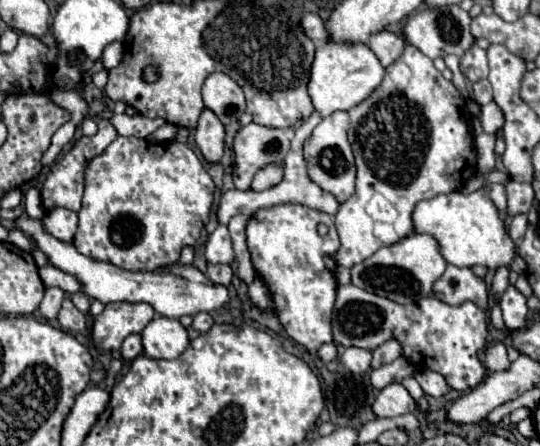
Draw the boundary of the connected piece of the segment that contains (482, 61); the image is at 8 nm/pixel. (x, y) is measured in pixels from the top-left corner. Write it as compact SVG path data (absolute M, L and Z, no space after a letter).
M477 44L471 46L471 48L463 54L463 58L461 58L461 70L463 70L463 74L465 74L471 82L477 82L477 80L487 78L487 74L489 74L487 52L481 50Z

